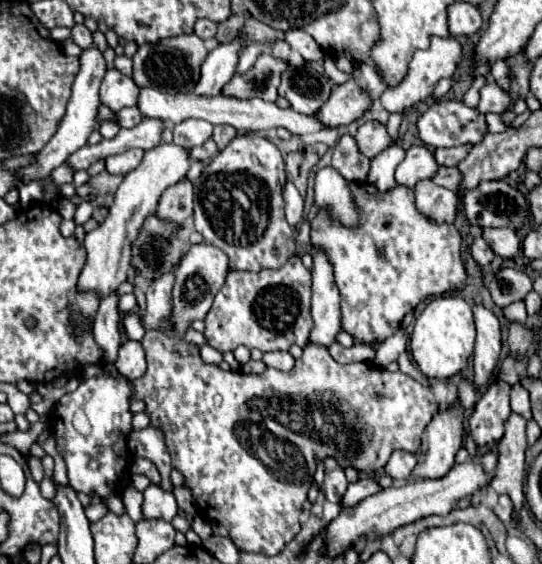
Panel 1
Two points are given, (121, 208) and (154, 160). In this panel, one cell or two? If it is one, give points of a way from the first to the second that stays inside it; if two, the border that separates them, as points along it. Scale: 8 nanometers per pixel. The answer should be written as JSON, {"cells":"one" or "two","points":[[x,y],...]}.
{"cells":"one","points":[[141,186]]}

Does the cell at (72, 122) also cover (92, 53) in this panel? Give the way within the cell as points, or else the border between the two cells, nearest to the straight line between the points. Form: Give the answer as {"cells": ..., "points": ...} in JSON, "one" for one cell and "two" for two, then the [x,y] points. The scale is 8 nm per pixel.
{"cells":"one","points":[[78,122],[83,98]]}

